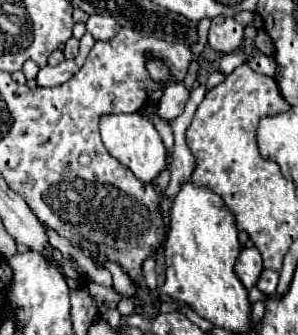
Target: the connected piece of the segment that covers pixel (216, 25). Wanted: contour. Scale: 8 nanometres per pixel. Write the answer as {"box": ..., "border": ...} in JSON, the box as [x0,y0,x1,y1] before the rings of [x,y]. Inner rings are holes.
{"box":[209,16,243,54],"border":[[[217,16],[211,20],[209,46],[213,50],[229,54],[229,52],[239,50],[241,42],[243,42],[243,26],[235,18]]]}

